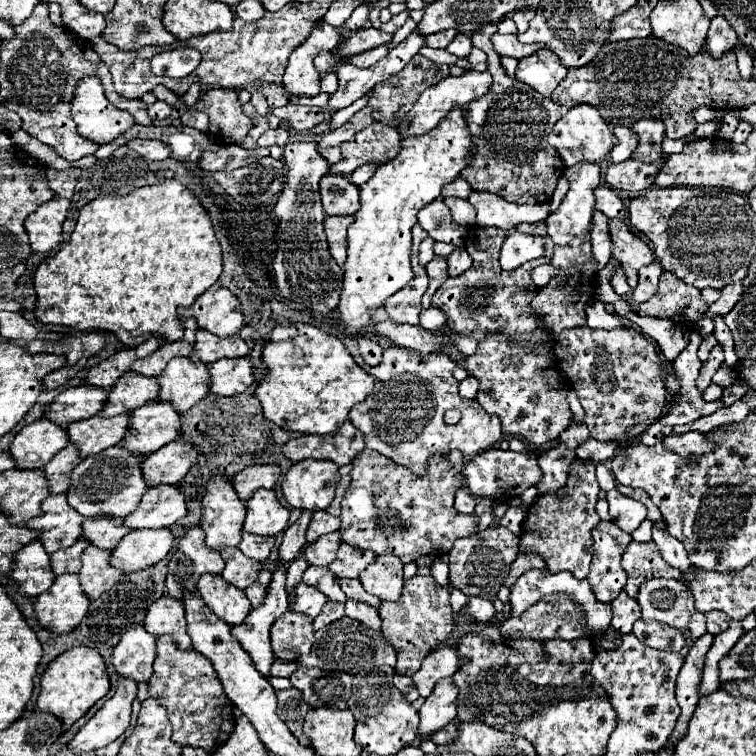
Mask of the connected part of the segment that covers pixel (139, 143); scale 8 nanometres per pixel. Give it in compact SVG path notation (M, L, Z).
M130 140L128 148L148 160L166 160L170 156L170 146L160 140Z

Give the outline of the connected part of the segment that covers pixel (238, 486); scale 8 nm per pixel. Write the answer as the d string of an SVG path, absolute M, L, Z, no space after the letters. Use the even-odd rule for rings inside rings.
M276 464L248 466L234 476L234 490L238 492L238 498L246 502L258 488L274 488L280 474L282 468Z

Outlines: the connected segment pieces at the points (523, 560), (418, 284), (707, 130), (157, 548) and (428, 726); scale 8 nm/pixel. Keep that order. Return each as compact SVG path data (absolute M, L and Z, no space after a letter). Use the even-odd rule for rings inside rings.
M526 552L518 554L518 558L514 560L512 570L510 570L510 574L508 574L508 578L506 578L504 584L506 584L508 588L512 588L514 582L516 582L524 572L528 572L528 570L532 570L532 568L546 568L546 562L542 560L542 556L526 556Z
M414 224L414 228L412 228L412 270L414 270L414 278L410 280L410 284L406 284L406 288L402 288L394 296L390 296L390 300L386 300L386 304L384 304L388 318L396 324L412 324L412 326L420 324L420 320L418 320L418 316L422 312L420 298L428 288L428 276L426 276L426 268L418 264L418 246L426 236L428 234L418 224Z
M715 110L715 118L714 120L708 122L704 122L704 124L698 124L698 128L696 128L696 136L698 138L710 138L710 136L714 136L716 134L716 127L722 124L722 118L724 116L724 110Z
M170 528L158 530L130 530L122 542L112 550L110 564L124 574L132 574L154 566L170 552L174 536Z
M452 678L438 680L432 694L426 698L420 714L420 730L418 740L430 738L430 734L442 730L446 724L450 724L456 718L456 700L458 700L458 688Z

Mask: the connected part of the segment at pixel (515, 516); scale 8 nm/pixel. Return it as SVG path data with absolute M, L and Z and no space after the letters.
M508 506L508 512L504 514L504 518L500 520L502 526L510 528L514 534L522 534L522 524L524 524L524 518L526 518L526 512L518 506Z

